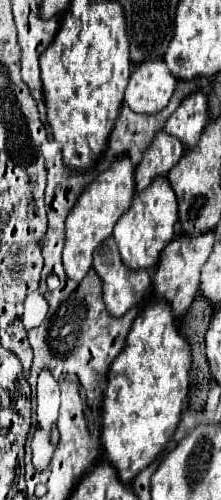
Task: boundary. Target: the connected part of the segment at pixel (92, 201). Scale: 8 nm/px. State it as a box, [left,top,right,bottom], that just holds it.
[63,157,135,281]

